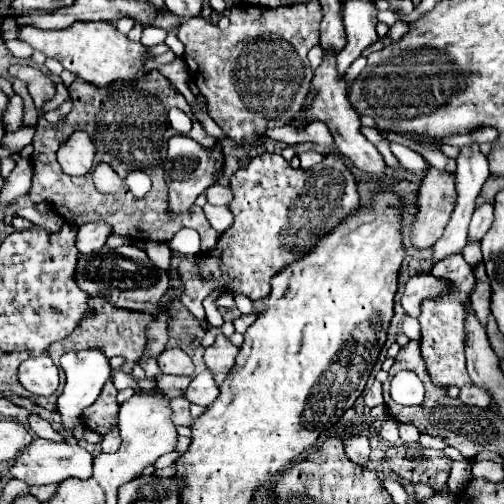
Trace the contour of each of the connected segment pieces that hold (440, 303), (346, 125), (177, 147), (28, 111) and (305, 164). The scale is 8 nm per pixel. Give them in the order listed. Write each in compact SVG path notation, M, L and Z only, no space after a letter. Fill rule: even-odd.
M461 254L437 262L431 269L431 273L451 283L453 290L449 294L423 302L421 316L419 316L421 332L423 332L421 354L427 364L427 372L435 384L463 388L471 382L465 368L465 306L471 302L471 294L475 290L475 276L470 266L465 264Z
M323 56L323 64L315 70L315 78L313 82L315 88L319 88L319 96L315 98L315 104L307 110L307 114L311 116L311 120L323 120L329 126L329 132L333 134L335 146L337 150L349 158L359 170L369 172L369 174L381 174L385 170L385 162L383 156L377 152L377 148L361 134L361 122L357 112L351 108L347 94L345 94L345 82L343 78L335 72L335 56Z
M173 136L173 138L169 138L167 160L165 160L163 168L165 168L165 182L169 186L171 212L173 214L185 214L193 206L195 198L201 192L205 192L211 184L215 184L215 180L223 174L225 154L223 154L223 148L219 144L205 148L189 136Z
M27 92L27 98L23 98L23 126L35 126L39 118L39 110L33 104L33 98Z
M305 150L305 152L299 154L299 160L301 160L301 168L309 170L323 160L323 154L319 150Z

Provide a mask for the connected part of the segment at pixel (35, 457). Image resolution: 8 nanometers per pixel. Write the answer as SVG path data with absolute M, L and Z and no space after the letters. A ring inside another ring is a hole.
M37 438L29 446L25 446L23 452L19 452L19 460L15 460L9 472L13 478L19 478L31 486L31 484L59 484L67 478L87 480L91 476L91 470L93 470L93 456L79 444L71 446L67 442L49 442Z

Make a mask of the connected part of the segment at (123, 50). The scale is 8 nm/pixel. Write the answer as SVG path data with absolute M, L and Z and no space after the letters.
M73 22L63 30L43 30L27 24L19 26L17 38L43 52L47 58L59 60L71 74L99 87L108 86L115 80L133 80L141 74L147 60L147 48L141 42L131 42L125 34L107 22Z

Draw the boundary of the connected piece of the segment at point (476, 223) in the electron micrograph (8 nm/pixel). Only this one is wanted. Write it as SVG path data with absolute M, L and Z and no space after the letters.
M485 202L485 204L481 204L481 206L475 210L475 214L473 214L473 218L471 218L469 240L471 240L471 242L481 242L483 236L485 236L485 232L489 230L491 222L493 222L493 206L491 206L489 202Z

